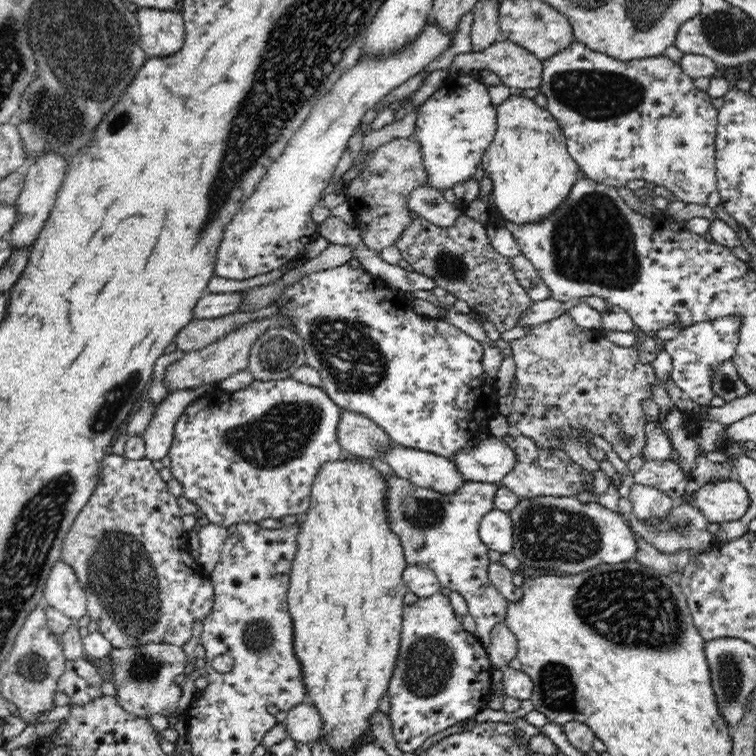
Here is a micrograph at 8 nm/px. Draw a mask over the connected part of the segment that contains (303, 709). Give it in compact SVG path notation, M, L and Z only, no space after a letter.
M306 701L287 712L284 729L288 738L311 744L320 738L320 726L320 713L316 712L312 703Z

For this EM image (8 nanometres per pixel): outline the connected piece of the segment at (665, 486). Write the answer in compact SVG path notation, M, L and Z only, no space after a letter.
M670 459L646 461L631 476L633 484L654 487L670 498L685 494L686 483L690 479L688 473Z

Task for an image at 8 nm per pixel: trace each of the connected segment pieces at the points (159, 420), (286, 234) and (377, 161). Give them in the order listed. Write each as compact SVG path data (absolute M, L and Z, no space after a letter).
M195 387L181 392L173 391L163 399L148 428L142 434L146 459L158 462L169 454L174 424L177 418L180 418L180 412L206 393L207 390Z
M431 18L422 32L422 36L404 52L390 54L384 58L372 58L372 60L359 60L348 72L340 76L339 82L328 92L324 99L320 100L302 123L302 126L295 132L295 135L288 141L284 152L268 168L268 174L258 183L256 190L249 196L249 199L241 211L234 215L230 224L225 228L222 242L217 250L214 274L220 278L232 280L251 279L253 276L260 276L280 268L282 264L293 263L298 254L306 248L308 242L316 240L320 236L319 225L312 221L310 212L317 206L322 198L322 193L329 186L329 180L335 172L341 156L345 153L347 142L355 133L361 119L368 110L374 109L390 90L400 86L409 78L422 73L425 68L436 59L444 49L450 46L453 36L445 34L436 27L434 19Z
M392 138L368 154L356 178L344 187L346 202L353 213L353 226L358 227L364 244L379 255L383 248L394 245L410 224L408 195L428 183L419 143L413 138Z

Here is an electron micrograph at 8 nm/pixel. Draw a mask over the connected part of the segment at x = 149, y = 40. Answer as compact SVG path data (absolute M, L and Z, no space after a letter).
M138 7L134 16L140 32L140 47L148 57L166 57L184 45L186 30L180 11Z

